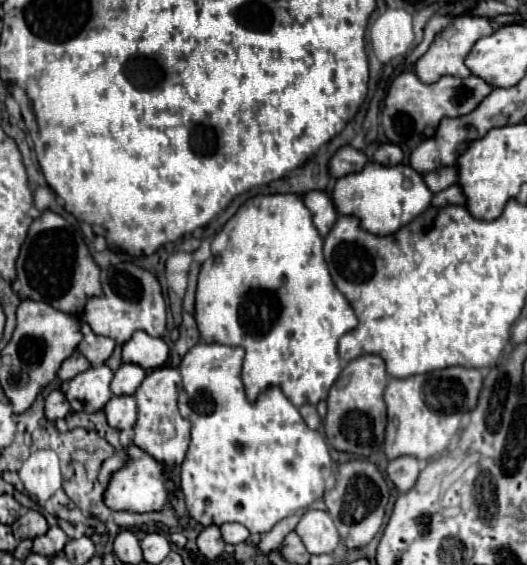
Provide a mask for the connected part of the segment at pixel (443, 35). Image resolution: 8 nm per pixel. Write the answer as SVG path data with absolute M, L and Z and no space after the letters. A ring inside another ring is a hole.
M461 17L457 21L453 21L451 25L447 25L441 33L435 35L435 41L431 43L429 51L415 63L415 75L423 81L423 83L435 83L439 77L443 75L455 75L455 77L469 77L469 69L465 67L465 57L471 51L471 47L475 45L477 39L491 35L491 23L485 17Z

